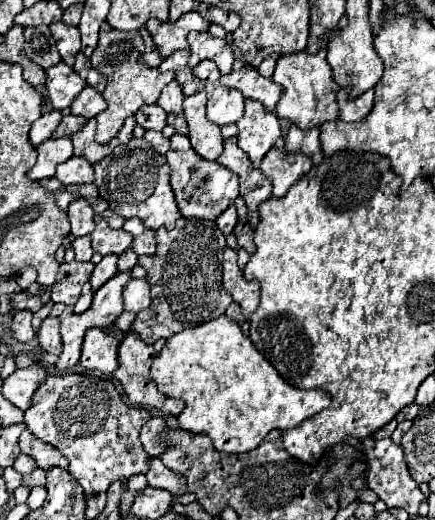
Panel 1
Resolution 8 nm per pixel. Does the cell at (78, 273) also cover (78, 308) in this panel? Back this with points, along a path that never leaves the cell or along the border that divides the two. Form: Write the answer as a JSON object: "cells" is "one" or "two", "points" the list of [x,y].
{"cells":"two","points":[[72,306],[78,301],[82,288],[87,283],[89,283]]}

